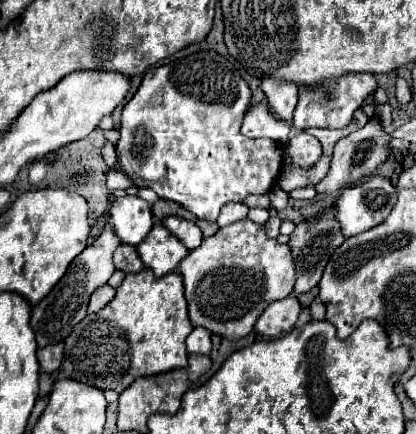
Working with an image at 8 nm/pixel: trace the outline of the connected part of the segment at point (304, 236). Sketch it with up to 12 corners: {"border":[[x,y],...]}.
{"border":[[332,207],[296,223],[288,247],[294,295],[318,285],[332,251],[346,241]]}

